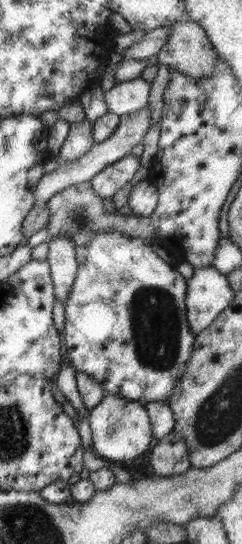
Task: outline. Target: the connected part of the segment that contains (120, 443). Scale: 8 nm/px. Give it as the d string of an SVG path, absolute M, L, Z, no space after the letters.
M105 392L102 401L89 410L87 419L92 430L92 450L95 456L111 461L132 461L148 451L148 445L152 441L152 429L145 403Z

